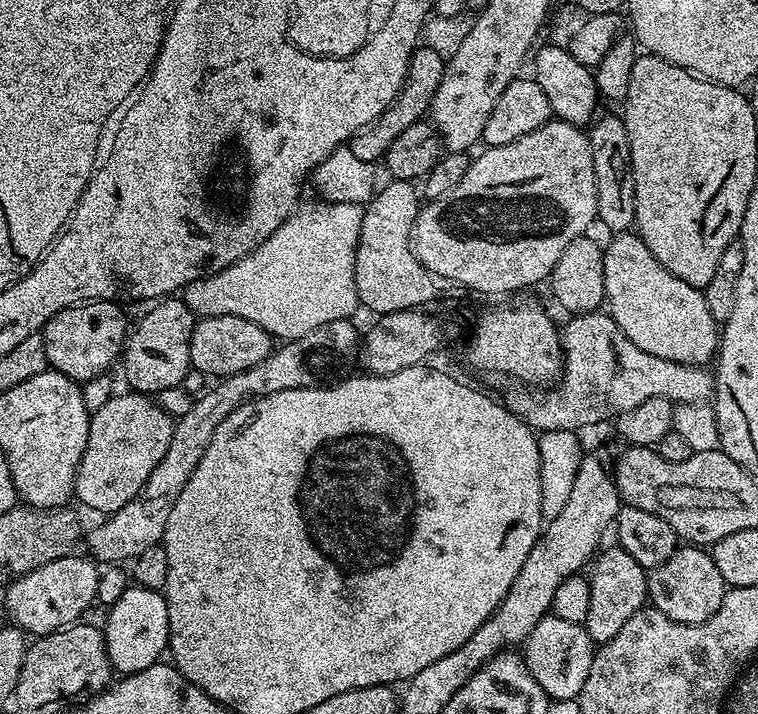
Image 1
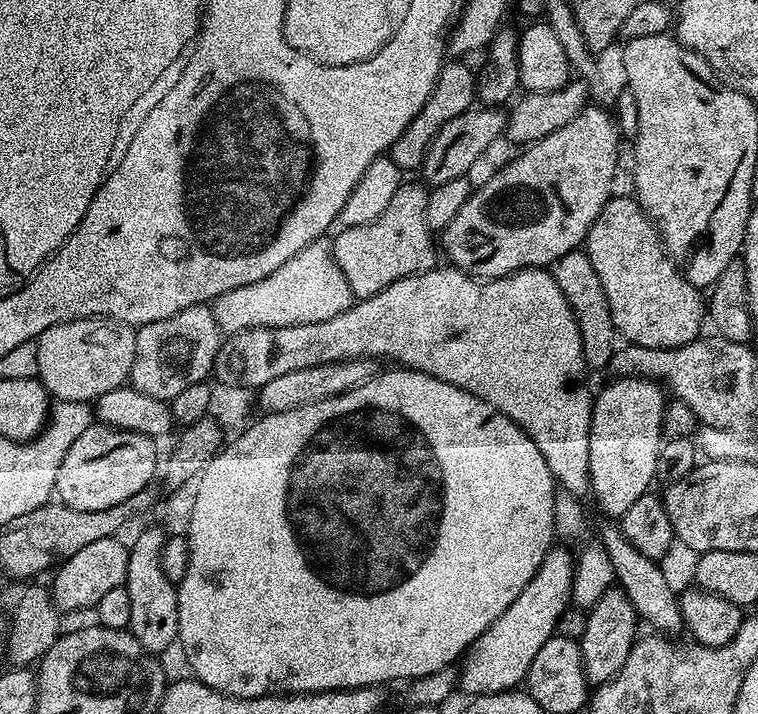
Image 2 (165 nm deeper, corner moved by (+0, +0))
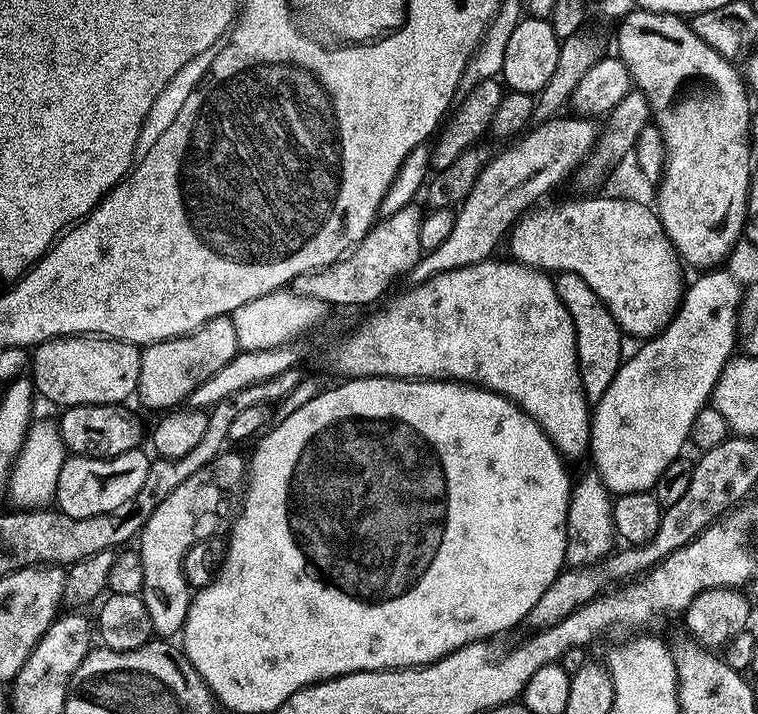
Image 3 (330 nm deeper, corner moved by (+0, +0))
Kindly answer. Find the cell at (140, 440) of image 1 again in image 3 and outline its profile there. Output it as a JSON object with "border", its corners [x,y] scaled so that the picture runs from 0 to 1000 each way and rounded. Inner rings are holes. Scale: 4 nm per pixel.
{"border":[[[185,627],[166,630],[154,639],[91,637],[77,664],[73,710],[92,725],[119,725],[140,720],[145,714],[156,714],[161,703],[172,703],[172,697],[177,697],[177,692],[187,686],[197,648],[198,639]]]}

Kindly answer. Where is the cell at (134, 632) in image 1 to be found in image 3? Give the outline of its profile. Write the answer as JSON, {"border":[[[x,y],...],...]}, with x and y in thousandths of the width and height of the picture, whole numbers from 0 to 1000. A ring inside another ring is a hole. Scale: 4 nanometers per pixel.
{"border":[[[298,630],[284,639],[266,658],[251,664],[240,681],[231,683],[198,720],[193,737],[182,746],[182,772],[187,782],[187,821],[183,833],[197,861],[199,884],[211,894],[227,894],[245,871],[255,831],[243,808],[243,777],[261,754],[264,727],[269,723],[269,693],[290,700],[296,693],[318,693],[325,678],[325,644],[314,634]]]}

